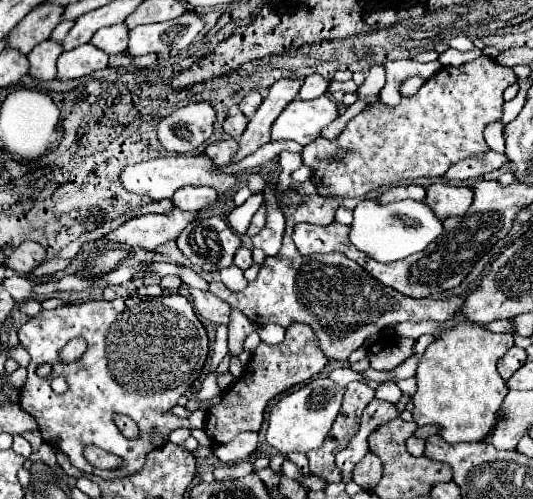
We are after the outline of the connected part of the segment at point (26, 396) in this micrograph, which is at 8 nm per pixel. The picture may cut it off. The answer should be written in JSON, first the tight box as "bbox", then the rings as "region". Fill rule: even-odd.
{"bbox":[18,294,208,480],"region":[[[164,294],[164,296],[118,296],[114,300],[90,300],[82,304],[72,304],[56,310],[42,310],[38,316],[30,318],[20,330],[18,330],[20,342],[30,352],[32,360],[28,364],[28,378],[26,384],[20,390],[20,408],[26,410],[40,426],[40,432],[44,436],[44,442],[50,444],[56,450],[62,450],[68,454],[72,464],[88,474],[102,476],[108,480],[114,478],[126,478],[142,470],[146,464],[146,454],[156,450],[156,444],[152,442],[152,434],[158,434],[168,442],[168,434],[176,428],[204,428],[206,414],[192,414],[190,418],[180,418],[172,414],[172,408],[178,404],[180,396],[184,396],[192,384],[202,376],[206,358],[208,358],[208,334],[204,324],[194,314],[192,302],[182,294]],[[82,338],[86,342],[86,352],[76,362],[62,362],[60,350],[72,340]],[[40,364],[52,364],[52,374],[48,378],[36,376],[36,366]],[[58,376],[64,376],[68,382],[68,390],[64,394],[56,394],[50,386],[50,382]],[[124,414],[130,416],[138,428],[140,438],[128,440],[120,428],[114,424],[114,416]],[[86,446],[98,446],[110,454],[122,456],[124,466],[118,470],[100,470],[92,466],[84,458]]]}

